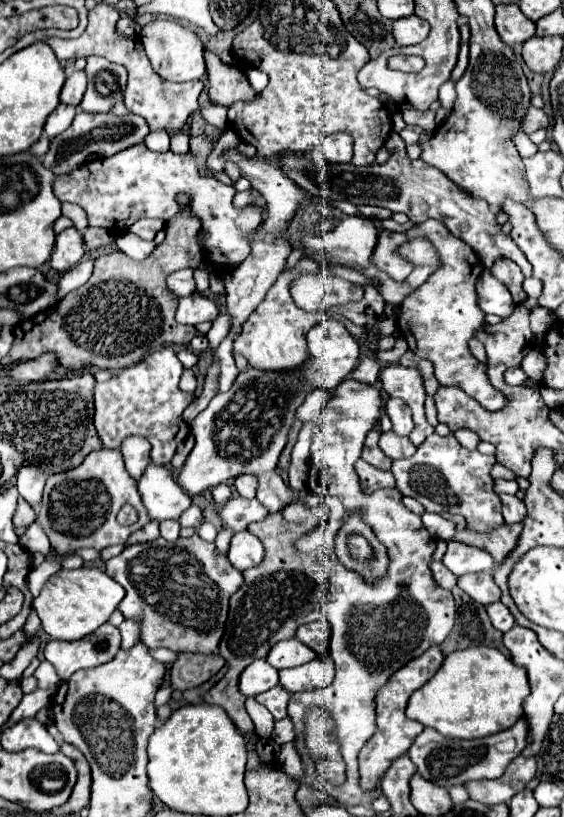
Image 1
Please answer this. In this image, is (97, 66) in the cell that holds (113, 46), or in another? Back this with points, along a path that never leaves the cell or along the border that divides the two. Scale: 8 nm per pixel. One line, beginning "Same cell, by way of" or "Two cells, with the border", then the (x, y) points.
Two cells, with the border (86, 59), (91, 55), (102, 55), (110, 60), (110, 62), (124, 66), (127, 70), (124, 101)

